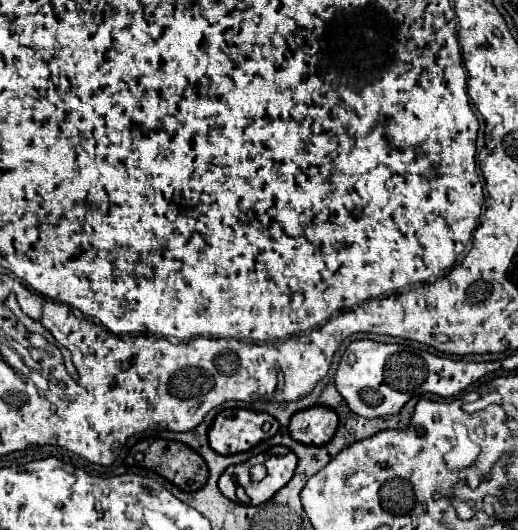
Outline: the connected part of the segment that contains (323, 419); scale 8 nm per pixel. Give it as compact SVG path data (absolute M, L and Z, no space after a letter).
M315 405L291 417L289 435L303 445L325 445L331 441L337 425L339 417L333 409L325 405Z

